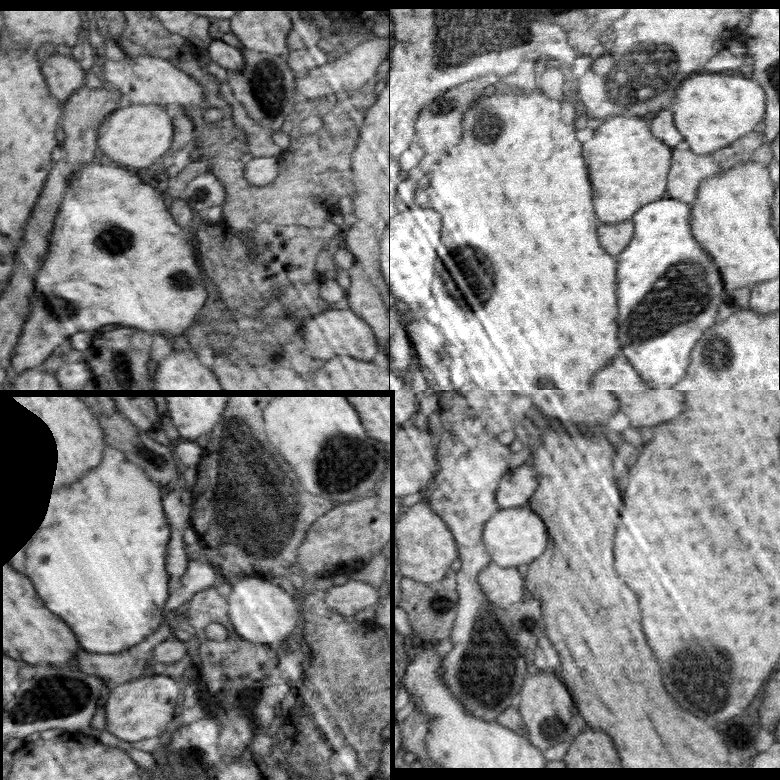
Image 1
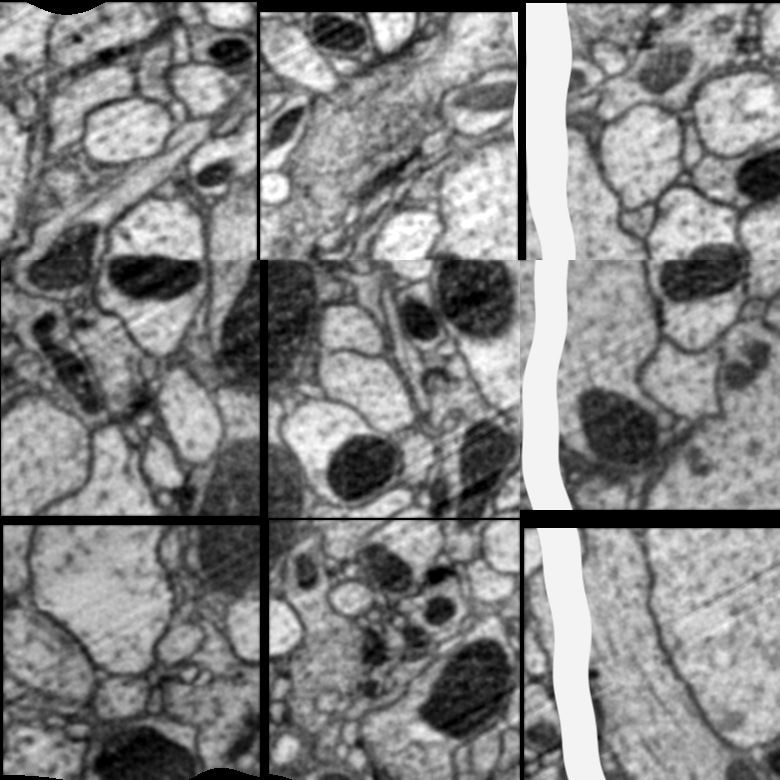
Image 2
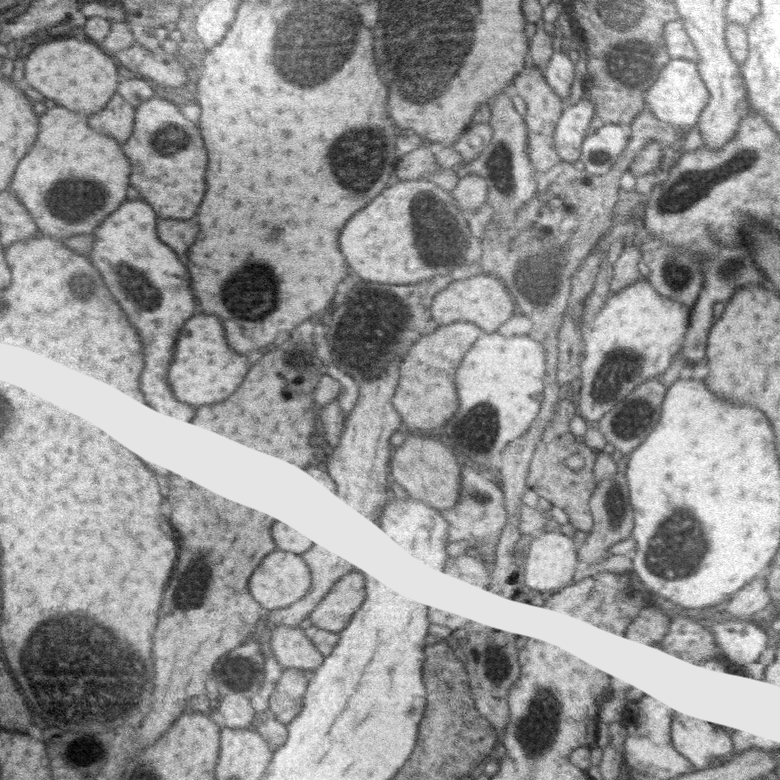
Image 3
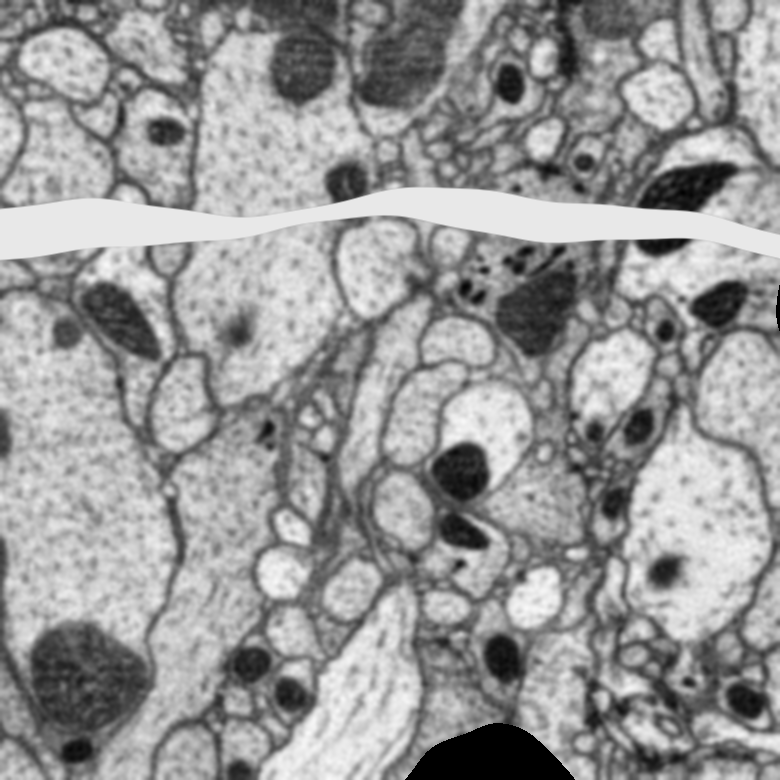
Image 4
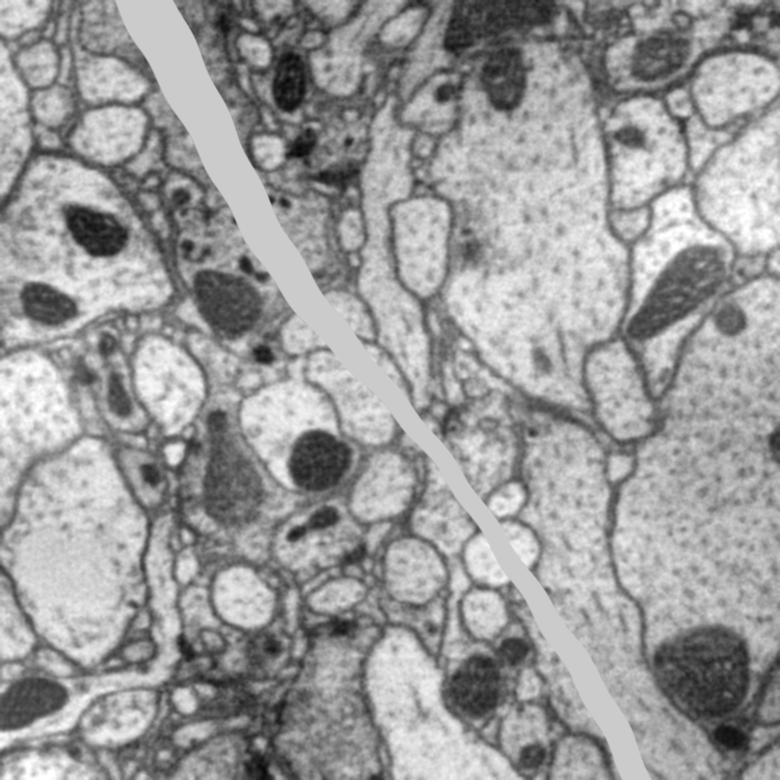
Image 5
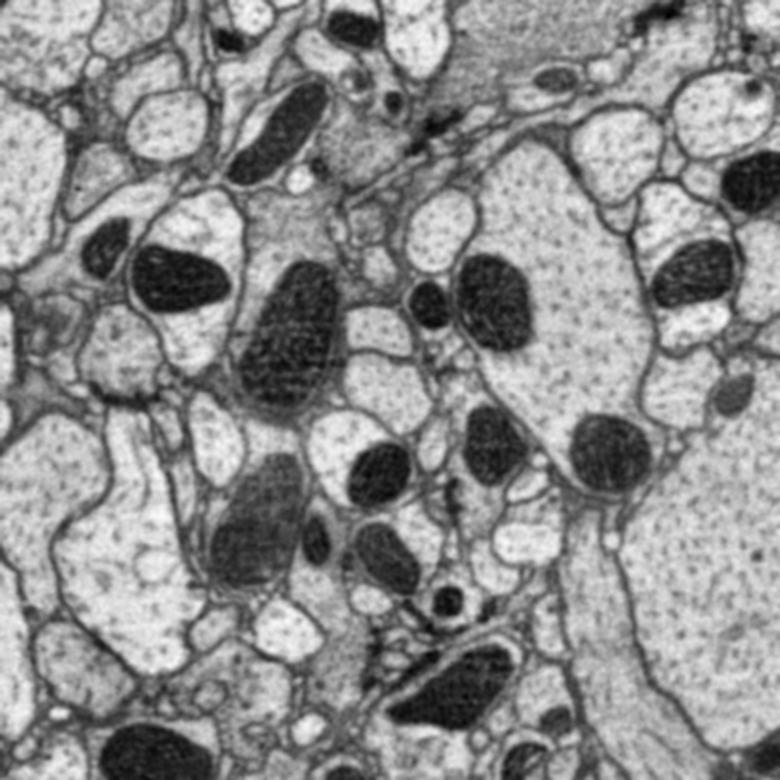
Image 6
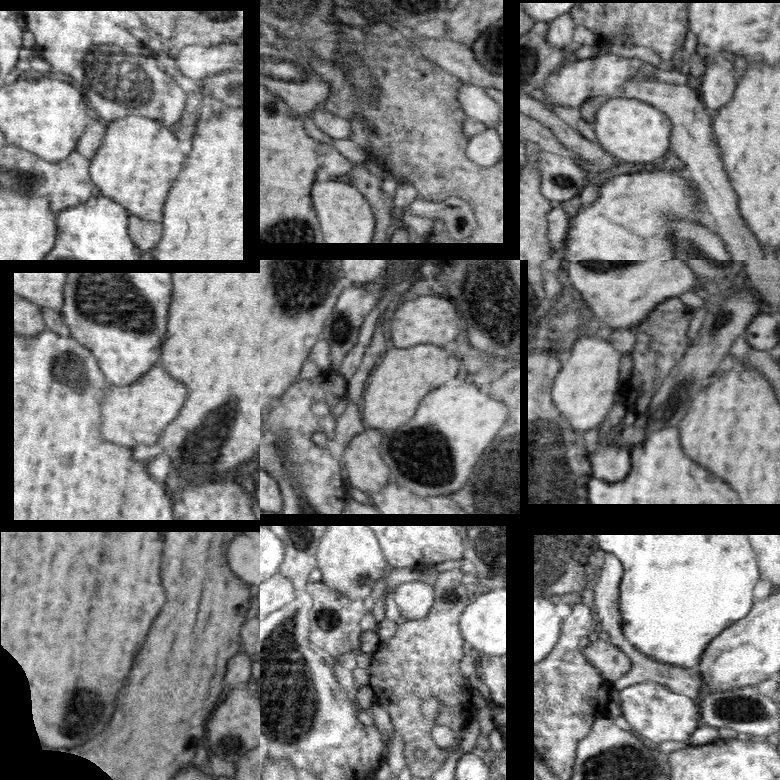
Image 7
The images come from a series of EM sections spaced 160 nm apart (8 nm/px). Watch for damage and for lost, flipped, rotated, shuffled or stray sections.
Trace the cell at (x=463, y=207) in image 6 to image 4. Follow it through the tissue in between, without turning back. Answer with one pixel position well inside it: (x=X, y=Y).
(x=379, y=267)

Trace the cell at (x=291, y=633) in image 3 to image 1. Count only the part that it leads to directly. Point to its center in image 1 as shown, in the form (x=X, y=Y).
(x=502, y=586)

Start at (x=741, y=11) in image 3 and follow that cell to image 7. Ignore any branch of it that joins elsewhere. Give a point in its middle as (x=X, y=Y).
(x=718, y=87)

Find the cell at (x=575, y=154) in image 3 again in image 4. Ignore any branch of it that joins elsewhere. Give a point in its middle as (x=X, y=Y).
(x=542, y=144)

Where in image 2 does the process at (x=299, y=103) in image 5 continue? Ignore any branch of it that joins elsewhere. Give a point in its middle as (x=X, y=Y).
(x=235, y=50)

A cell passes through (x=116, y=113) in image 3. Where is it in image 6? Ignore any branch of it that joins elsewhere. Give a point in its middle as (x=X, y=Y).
(x=744, y=186)

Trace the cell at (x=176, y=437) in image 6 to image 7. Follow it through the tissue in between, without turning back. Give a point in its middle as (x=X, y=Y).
(x=613, y=464)

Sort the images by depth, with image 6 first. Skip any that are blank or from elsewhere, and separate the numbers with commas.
6, 2, 7, 1, 5, 4, 3

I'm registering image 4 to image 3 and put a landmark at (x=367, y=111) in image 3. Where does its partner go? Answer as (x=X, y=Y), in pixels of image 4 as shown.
(x=359, y=121)

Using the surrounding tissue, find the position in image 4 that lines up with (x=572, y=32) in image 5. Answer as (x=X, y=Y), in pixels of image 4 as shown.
(x=227, y=37)

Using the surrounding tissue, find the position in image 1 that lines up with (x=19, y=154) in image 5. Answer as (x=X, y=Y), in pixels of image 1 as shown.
(x=38, y=152)

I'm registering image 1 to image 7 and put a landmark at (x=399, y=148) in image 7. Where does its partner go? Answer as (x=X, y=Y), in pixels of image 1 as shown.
(x=361, y=177)

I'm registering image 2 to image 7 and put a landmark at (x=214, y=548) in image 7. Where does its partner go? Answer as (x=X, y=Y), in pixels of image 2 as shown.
(x=590, y=542)

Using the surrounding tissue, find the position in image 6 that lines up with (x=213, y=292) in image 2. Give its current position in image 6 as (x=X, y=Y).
(x=235, y=294)

